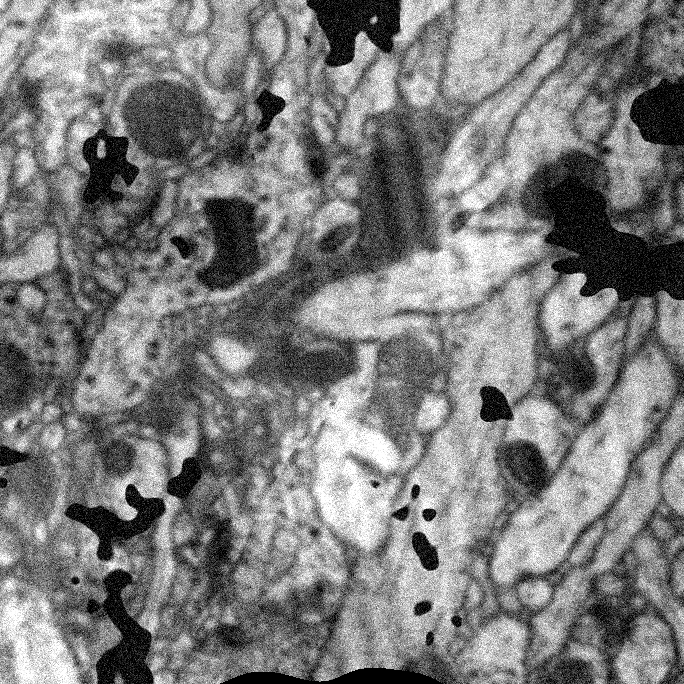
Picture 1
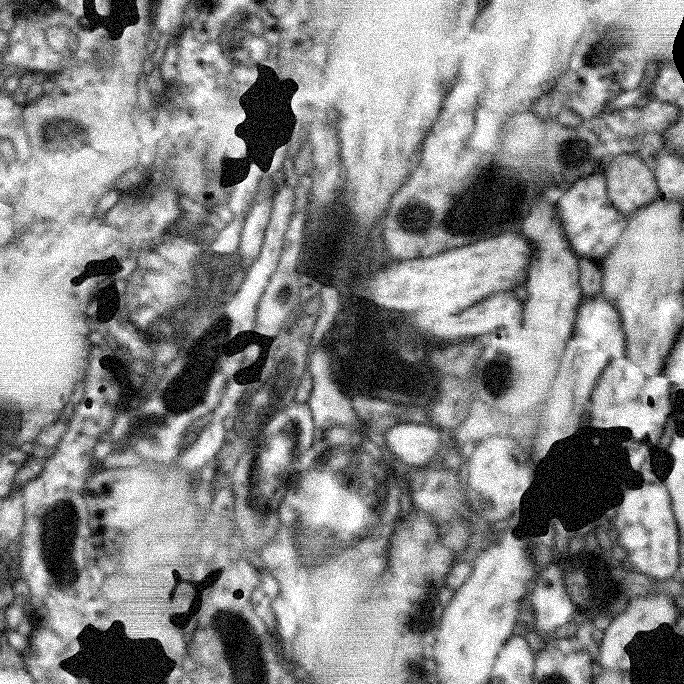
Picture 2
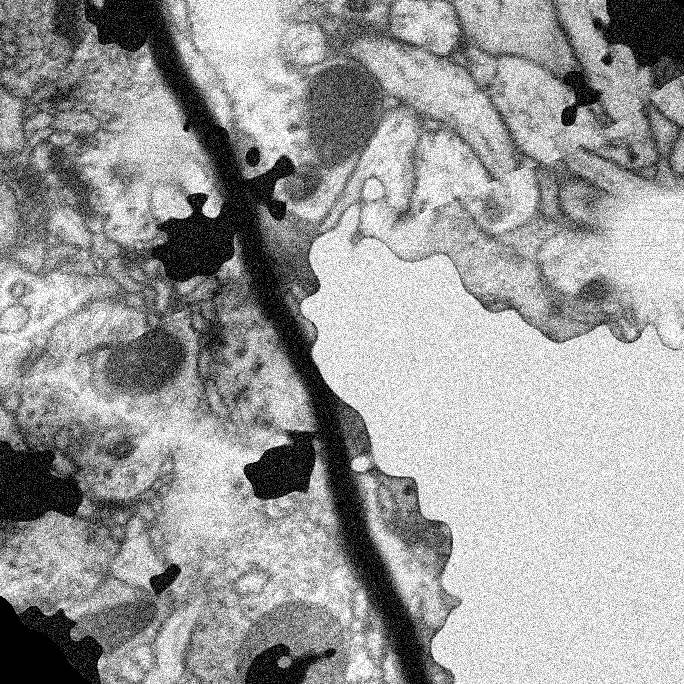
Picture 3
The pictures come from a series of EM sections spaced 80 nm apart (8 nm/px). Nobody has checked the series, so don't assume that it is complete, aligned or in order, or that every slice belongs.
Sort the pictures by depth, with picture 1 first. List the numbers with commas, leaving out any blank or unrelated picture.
1, 3, 2

